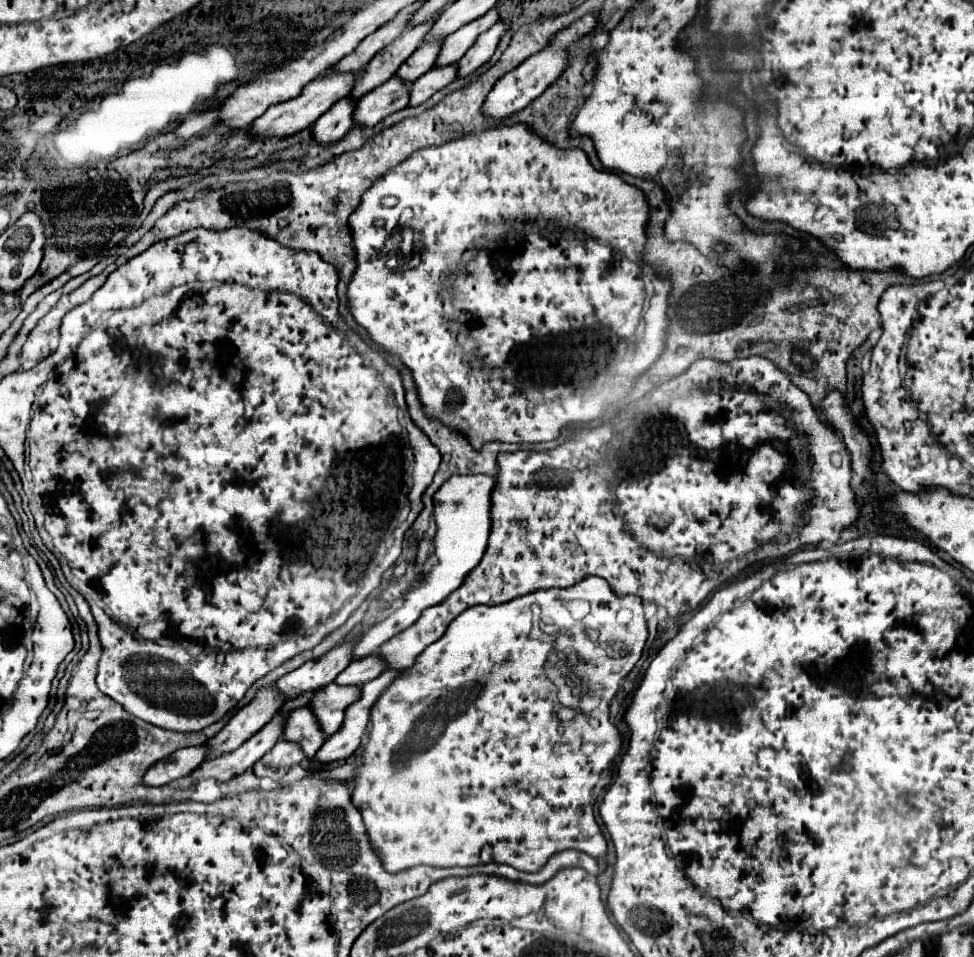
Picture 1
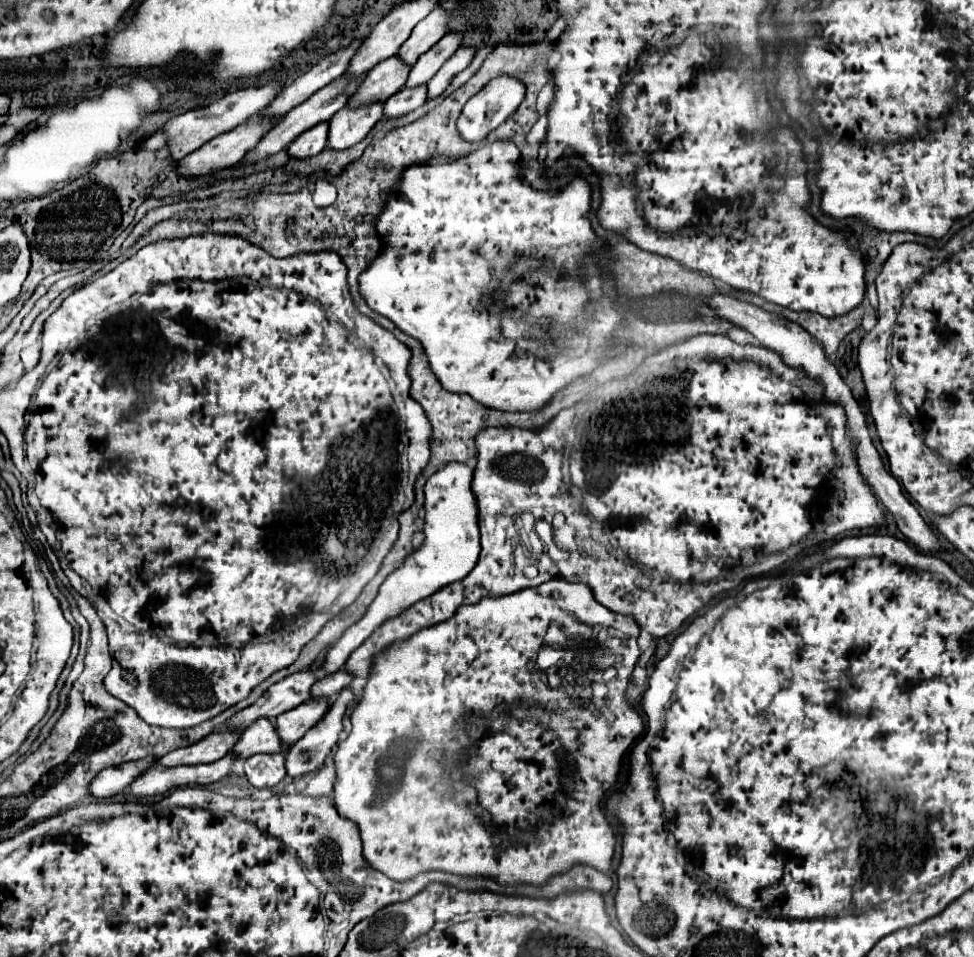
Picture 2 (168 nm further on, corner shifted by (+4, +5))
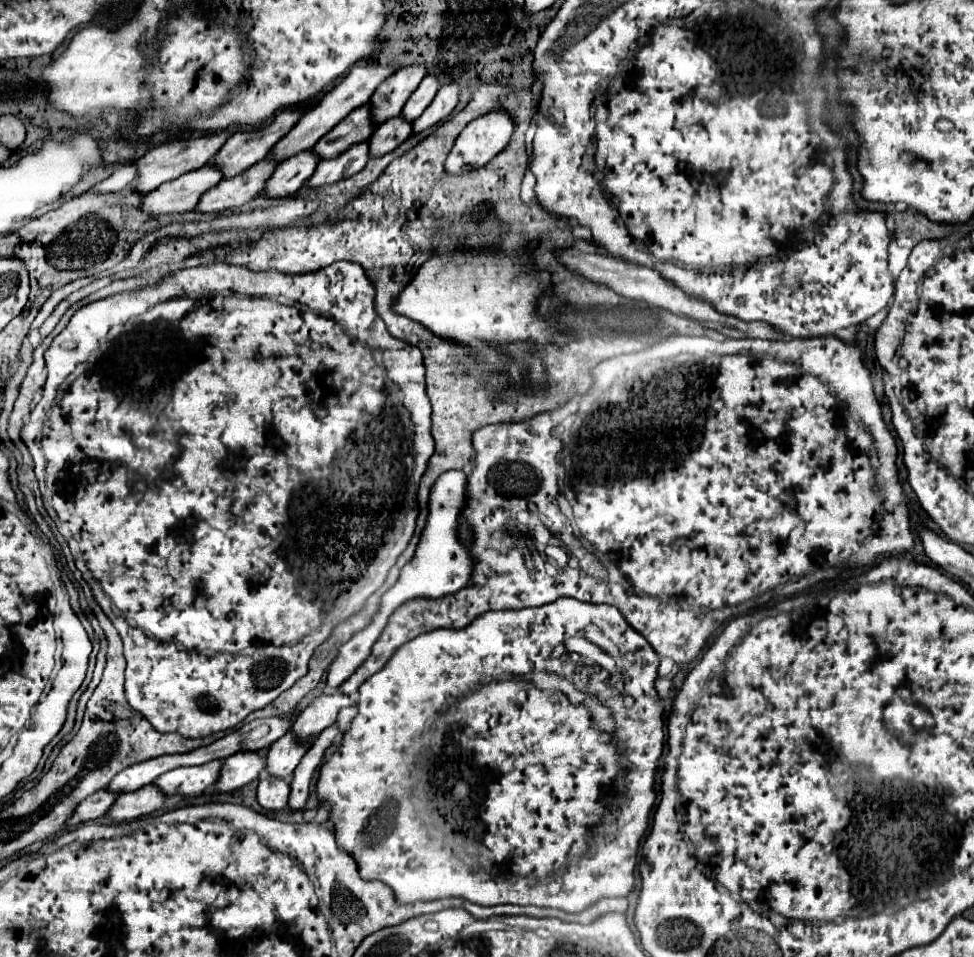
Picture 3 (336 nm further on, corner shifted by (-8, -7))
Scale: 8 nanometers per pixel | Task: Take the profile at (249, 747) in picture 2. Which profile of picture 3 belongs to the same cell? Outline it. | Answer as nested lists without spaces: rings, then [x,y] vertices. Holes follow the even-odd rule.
[[[242,752],[234,754],[224,760],[220,780],[216,782],[218,792],[234,792],[246,786],[248,782],[256,780],[266,770],[266,758],[256,752]]]

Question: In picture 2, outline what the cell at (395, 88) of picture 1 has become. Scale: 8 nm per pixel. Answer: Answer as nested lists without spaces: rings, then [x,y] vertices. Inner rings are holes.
[[[372,104],[356,110],[340,110],[330,120],[330,134],[326,148],[342,152],[362,142],[372,126],[382,118],[382,104]]]

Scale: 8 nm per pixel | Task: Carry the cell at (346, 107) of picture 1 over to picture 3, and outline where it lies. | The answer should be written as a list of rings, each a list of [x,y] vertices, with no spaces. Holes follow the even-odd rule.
[[[314,150],[298,152],[286,162],[280,162],[278,170],[274,172],[274,178],[266,182],[264,194],[268,198],[282,198],[282,196],[296,194],[296,190],[316,172],[318,162],[320,156]]]

